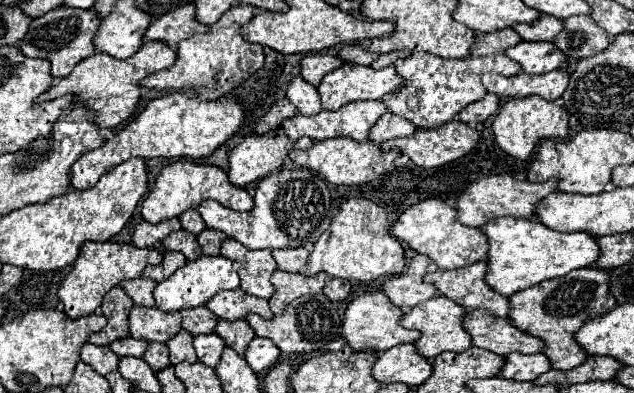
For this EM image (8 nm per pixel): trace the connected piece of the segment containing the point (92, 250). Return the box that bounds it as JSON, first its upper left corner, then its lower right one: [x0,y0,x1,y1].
[59,241,163,319]

